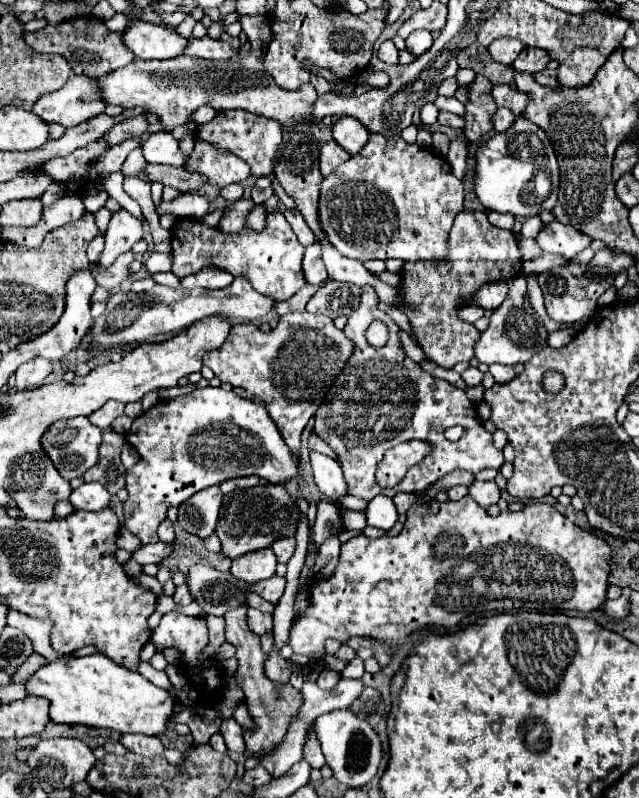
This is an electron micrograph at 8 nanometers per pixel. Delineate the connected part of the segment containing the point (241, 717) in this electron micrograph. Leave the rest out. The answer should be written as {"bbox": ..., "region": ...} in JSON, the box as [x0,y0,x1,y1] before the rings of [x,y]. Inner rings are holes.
{"bbox":[234,705,256,727],"region":[[[240,705],[240,707],[234,711],[234,719],[236,719],[236,723],[238,723],[240,727],[256,727],[256,725],[254,725],[254,719],[248,715],[246,705]]]}

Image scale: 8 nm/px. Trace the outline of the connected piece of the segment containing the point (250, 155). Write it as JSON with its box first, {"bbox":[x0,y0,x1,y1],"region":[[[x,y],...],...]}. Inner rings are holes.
{"bbox":[196,111,284,177],"region":[[[222,111],[218,113],[210,123],[200,125],[196,131],[196,139],[210,141],[214,147],[220,147],[222,151],[232,151],[238,157],[242,157],[254,177],[270,175],[274,171],[274,159],[278,157],[278,147],[284,141],[282,139],[282,127],[278,121],[254,115],[250,111]]]}

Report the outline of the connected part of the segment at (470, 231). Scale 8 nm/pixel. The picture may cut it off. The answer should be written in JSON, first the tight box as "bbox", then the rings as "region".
{"bbox":[400,211,522,369],"region":[[[462,211],[450,231],[448,259],[432,267],[432,263],[406,263],[400,273],[400,311],[406,313],[412,335],[424,351],[426,359],[444,369],[456,363],[468,363],[474,357],[474,345],[480,331],[458,319],[458,311],[466,307],[482,285],[510,281],[522,271],[522,257],[516,235],[512,231],[488,223],[484,211]]]}

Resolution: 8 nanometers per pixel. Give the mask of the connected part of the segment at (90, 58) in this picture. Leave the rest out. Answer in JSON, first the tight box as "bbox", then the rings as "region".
{"bbox":[24,17,134,77],"region":[[[76,17],[76,21],[64,21],[36,33],[24,33],[24,39],[38,53],[58,53],[66,57],[76,75],[102,77],[134,61],[134,55],[124,47],[120,33],[108,31],[108,27],[104,27],[96,17]]]}

